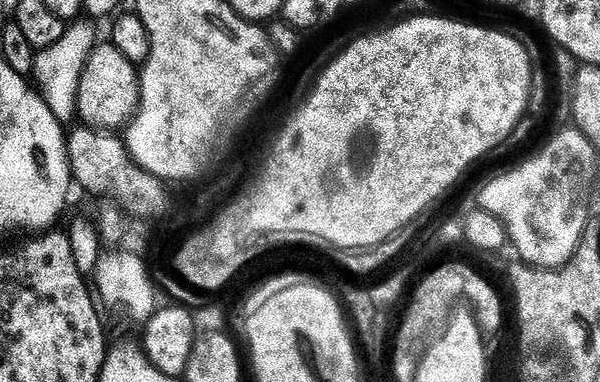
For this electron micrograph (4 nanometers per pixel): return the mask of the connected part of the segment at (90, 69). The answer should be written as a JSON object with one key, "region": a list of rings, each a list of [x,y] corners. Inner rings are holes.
{"region":[[[98,45],[83,69],[77,98],[77,114],[82,124],[94,129],[124,128],[132,120],[141,102],[141,80],[138,68],[119,49]]]}

